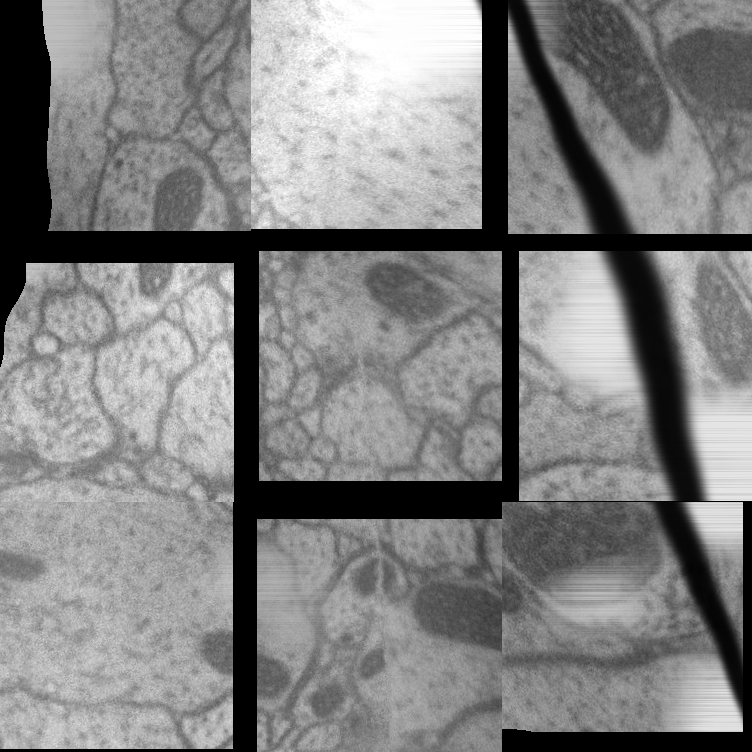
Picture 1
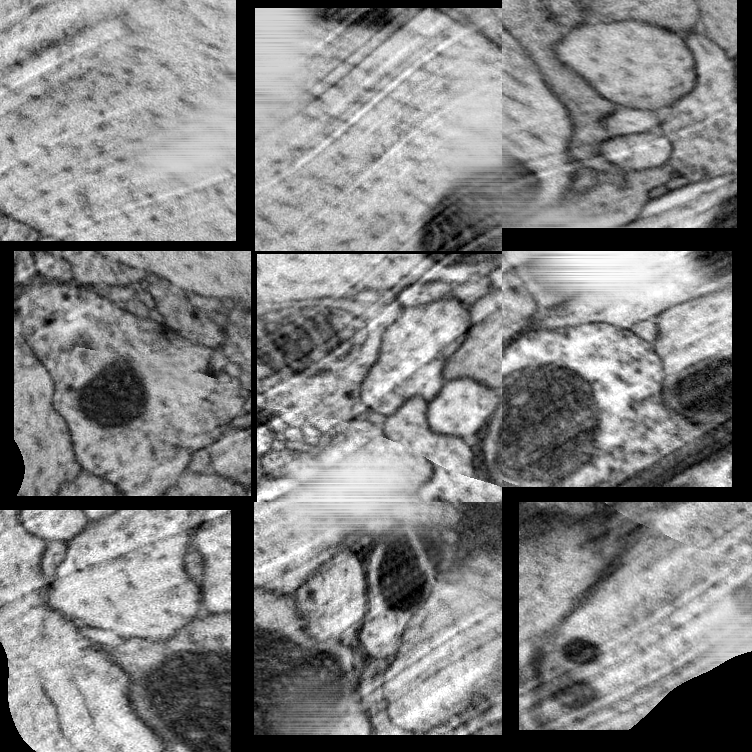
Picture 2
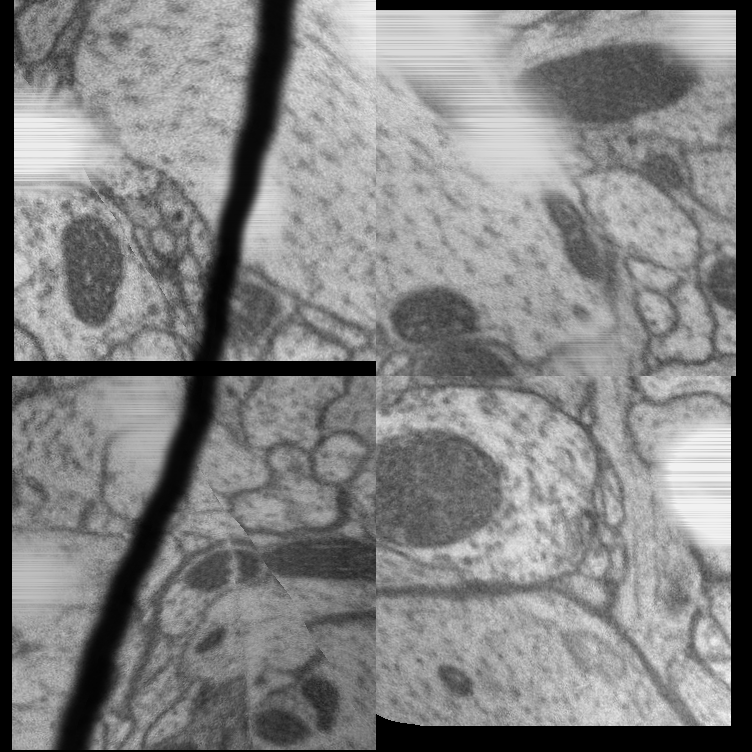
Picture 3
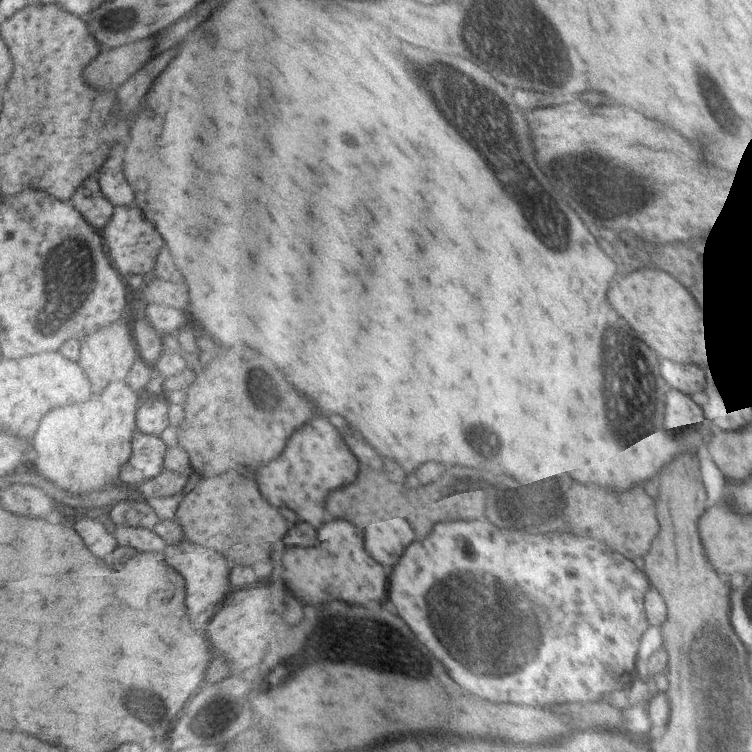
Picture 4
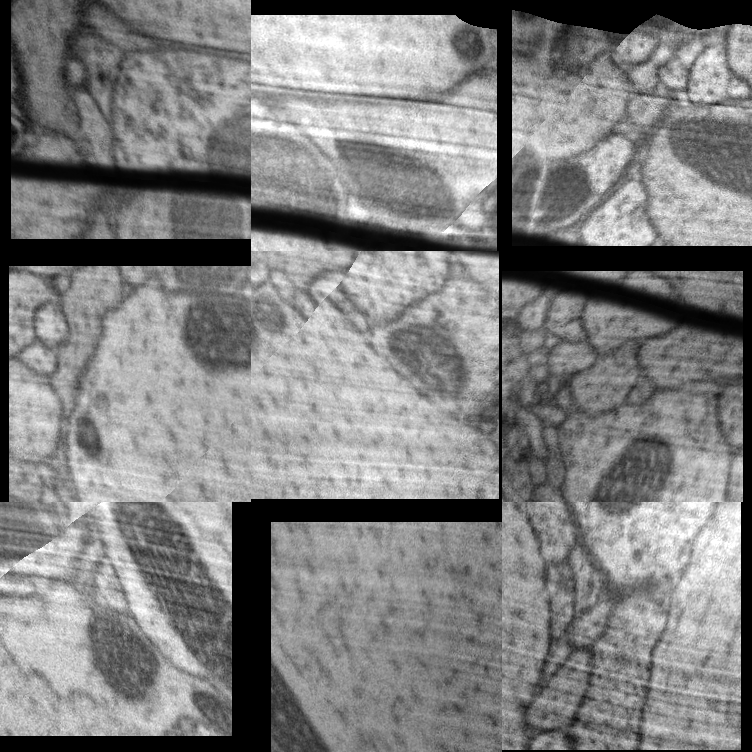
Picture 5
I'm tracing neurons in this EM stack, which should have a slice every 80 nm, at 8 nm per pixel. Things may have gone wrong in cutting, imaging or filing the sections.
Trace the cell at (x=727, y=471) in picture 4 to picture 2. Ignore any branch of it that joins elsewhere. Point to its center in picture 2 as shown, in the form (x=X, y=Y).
(x=707, y=123)

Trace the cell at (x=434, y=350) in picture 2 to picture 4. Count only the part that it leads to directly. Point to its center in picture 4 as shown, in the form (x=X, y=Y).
(x=316, y=461)

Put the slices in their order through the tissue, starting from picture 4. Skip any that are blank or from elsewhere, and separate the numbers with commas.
4, 1, 3, 5, 2

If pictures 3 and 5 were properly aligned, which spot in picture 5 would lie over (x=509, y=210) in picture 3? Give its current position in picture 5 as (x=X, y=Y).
(x=134, y=434)

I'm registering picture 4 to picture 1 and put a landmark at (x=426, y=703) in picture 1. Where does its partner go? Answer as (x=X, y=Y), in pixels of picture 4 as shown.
(x=314, y=729)

